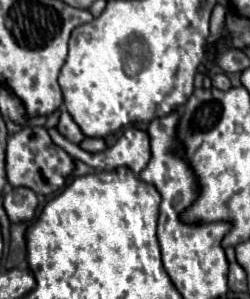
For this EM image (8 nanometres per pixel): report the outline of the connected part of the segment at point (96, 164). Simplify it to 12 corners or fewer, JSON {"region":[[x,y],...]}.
{"region":[[126,128],[114,146],[96,154],[48,133],[76,160],[96,170],[126,166],[140,174],[150,160],[150,136]]}

